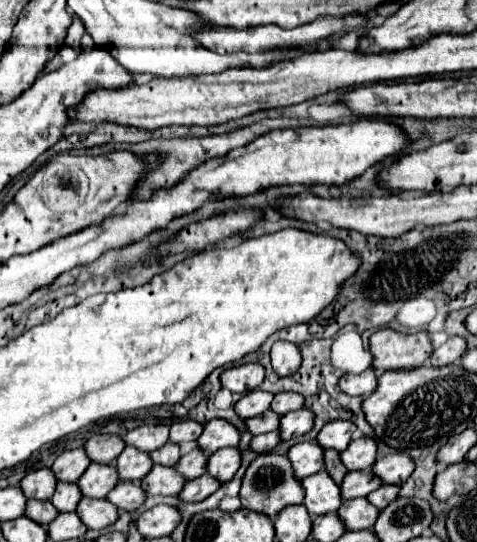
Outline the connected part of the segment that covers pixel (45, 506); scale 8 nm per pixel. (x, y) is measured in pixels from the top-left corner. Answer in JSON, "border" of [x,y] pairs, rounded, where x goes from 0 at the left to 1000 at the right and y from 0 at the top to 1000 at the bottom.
{"border":[[[57,923],[57,941],[52,941],[52,952],[61,952],[65,959],[99,970],[107,967],[111,956],[119,956],[119,941],[111,937],[111,926],[107,923],[94,923],[94,926],[82,926],[82,923]]]}

